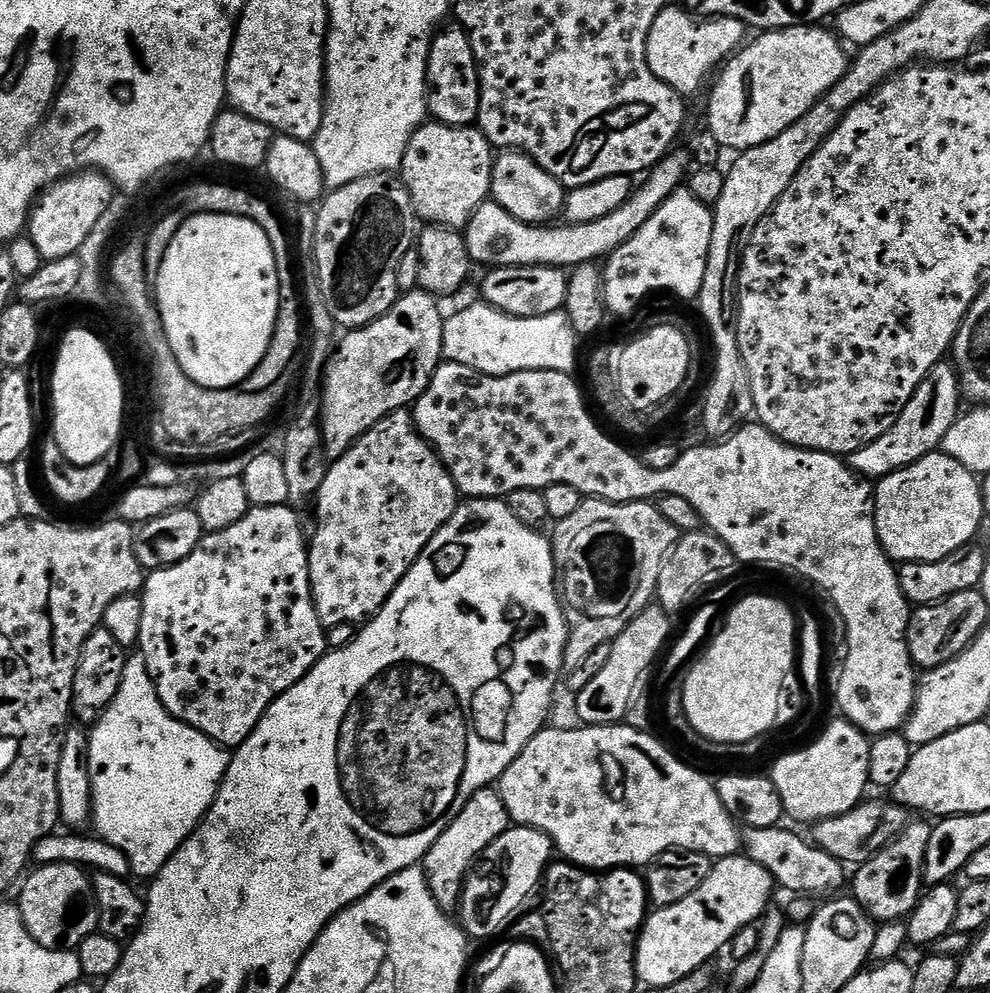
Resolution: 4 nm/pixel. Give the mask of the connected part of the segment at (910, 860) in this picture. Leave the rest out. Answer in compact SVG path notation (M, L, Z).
M916 818L913 824L912 821L905 823L904 829L892 843L855 869L856 877L850 880L851 895L872 915L873 920L880 924L889 924L891 920L907 921L918 906L926 888L924 859L931 833L932 824L927 819Z

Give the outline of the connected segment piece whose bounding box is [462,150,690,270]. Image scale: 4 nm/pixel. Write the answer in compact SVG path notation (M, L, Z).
M679 150L669 152L655 168L647 173L646 179L648 181L641 188L639 185L633 191L632 197L622 206L618 206L618 210L614 210L614 214L606 214L606 218L598 218L594 222L586 222L585 224L570 224L567 222L560 222L555 226L523 224L521 220L514 218L514 214L507 212L501 204L489 198L485 200L482 206L476 208L476 212L470 218L468 227L463 229L462 232L466 246L470 250L470 258L477 265L488 264L487 266L492 268L542 266L543 268L563 268L565 270L574 269L579 264L590 264L599 261L601 258L607 258L612 255L614 250L618 250L618 246L630 242L630 238L634 238L634 234L638 234L638 230L642 230L642 226L646 226L646 222L659 210L662 202L670 199L673 192L685 183L690 172L688 160L690 164L689 153L687 156L686 153L679 152Z

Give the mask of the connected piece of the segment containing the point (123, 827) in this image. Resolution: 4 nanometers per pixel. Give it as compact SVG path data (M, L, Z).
M139 654L128 656L122 686L114 702L91 729L88 745L95 835L110 842L110 846L118 846L118 850L126 854L133 877L155 878L212 808L228 769L229 749L168 713L166 706L160 704L154 682L146 670L146 662Z

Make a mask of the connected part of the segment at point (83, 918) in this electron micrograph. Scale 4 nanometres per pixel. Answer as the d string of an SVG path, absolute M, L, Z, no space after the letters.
M42 864L33 867L23 877L19 888L18 907L22 922L38 946L46 946L46 950L55 952L71 952L99 929L100 907L96 901L92 876L81 865Z

